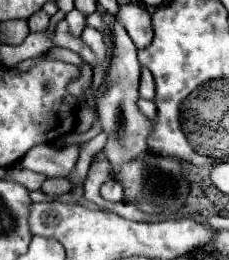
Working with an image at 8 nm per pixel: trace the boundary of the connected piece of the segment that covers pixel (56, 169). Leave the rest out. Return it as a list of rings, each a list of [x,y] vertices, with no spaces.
[[[50,144],[34,146],[34,150],[30,150],[20,160],[20,166],[26,170],[32,170],[32,172],[42,172],[48,178],[68,176],[76,164],[74,160],[78,160],[78,154],[80,154],[80,146],[76,146],[76,144],[62,148],[62,150],[56,150]]]

